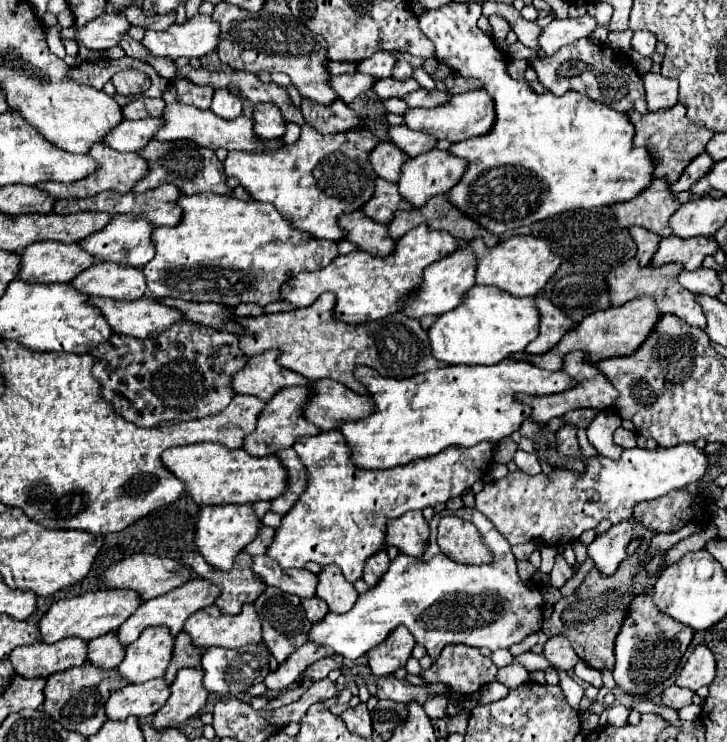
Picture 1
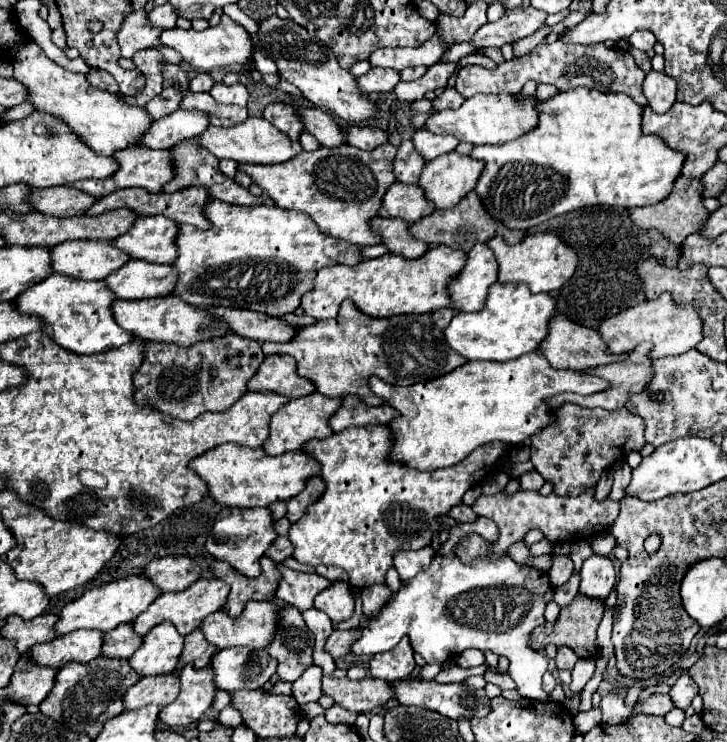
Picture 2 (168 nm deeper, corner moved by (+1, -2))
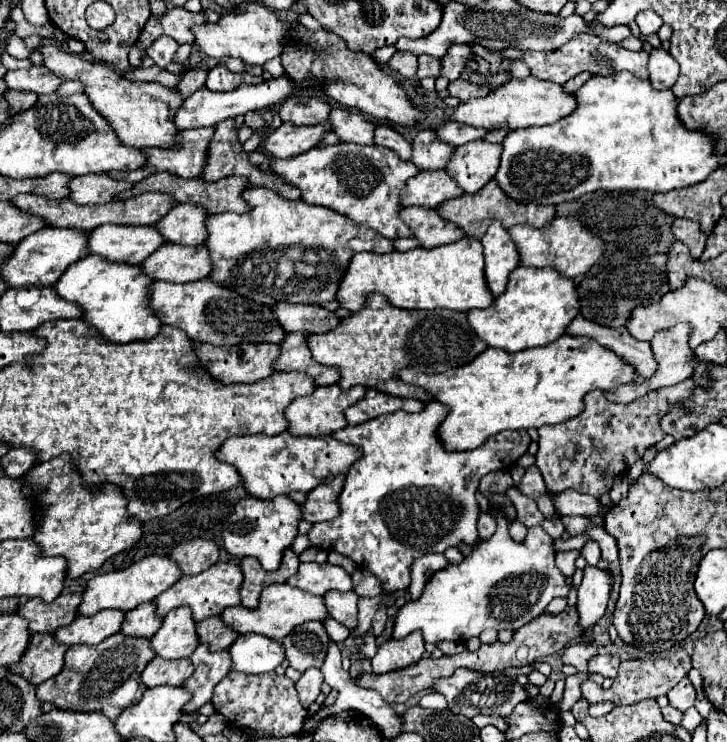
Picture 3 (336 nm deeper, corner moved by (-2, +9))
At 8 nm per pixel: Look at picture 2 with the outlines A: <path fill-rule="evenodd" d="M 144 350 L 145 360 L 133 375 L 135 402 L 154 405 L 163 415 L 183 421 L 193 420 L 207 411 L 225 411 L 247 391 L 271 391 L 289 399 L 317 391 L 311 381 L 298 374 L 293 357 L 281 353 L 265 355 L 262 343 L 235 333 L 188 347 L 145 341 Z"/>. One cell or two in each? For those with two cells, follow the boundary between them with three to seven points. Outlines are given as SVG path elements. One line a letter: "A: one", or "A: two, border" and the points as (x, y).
A: two, border (266, 355), (248, 380), (248, 390)

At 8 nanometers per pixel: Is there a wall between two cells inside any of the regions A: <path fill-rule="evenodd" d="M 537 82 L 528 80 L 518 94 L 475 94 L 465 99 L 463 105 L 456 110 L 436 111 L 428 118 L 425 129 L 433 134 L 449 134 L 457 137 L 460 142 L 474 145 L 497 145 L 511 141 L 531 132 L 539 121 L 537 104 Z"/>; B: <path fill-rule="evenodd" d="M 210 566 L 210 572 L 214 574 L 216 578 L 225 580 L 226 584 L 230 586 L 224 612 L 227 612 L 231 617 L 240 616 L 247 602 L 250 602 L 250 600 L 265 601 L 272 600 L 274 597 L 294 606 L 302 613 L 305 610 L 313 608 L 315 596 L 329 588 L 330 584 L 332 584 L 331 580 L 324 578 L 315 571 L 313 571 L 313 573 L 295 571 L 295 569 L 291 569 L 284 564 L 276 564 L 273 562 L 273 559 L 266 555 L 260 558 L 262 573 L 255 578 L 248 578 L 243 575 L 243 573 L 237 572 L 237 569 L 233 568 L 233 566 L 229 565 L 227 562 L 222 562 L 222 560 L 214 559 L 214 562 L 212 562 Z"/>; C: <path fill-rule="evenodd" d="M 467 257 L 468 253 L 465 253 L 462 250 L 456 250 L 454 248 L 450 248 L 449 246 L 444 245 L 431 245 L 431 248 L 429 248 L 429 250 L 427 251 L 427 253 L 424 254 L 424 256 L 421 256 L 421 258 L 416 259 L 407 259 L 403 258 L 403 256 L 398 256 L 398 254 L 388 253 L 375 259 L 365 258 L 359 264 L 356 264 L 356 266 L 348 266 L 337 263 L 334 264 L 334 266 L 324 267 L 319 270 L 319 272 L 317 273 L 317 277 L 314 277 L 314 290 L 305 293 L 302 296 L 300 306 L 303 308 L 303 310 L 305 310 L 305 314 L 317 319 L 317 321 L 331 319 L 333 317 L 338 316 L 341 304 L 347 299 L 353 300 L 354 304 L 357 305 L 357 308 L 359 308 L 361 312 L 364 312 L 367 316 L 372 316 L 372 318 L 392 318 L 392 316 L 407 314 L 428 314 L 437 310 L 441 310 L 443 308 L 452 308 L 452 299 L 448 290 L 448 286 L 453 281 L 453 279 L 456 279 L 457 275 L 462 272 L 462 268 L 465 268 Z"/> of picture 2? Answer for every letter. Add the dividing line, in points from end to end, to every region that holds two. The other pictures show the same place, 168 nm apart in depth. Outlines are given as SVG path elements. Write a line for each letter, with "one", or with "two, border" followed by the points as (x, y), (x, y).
A: one
B: two, border (278, 565), (277, 569), (281, 577), (275, 590), (275, 596)
C: one

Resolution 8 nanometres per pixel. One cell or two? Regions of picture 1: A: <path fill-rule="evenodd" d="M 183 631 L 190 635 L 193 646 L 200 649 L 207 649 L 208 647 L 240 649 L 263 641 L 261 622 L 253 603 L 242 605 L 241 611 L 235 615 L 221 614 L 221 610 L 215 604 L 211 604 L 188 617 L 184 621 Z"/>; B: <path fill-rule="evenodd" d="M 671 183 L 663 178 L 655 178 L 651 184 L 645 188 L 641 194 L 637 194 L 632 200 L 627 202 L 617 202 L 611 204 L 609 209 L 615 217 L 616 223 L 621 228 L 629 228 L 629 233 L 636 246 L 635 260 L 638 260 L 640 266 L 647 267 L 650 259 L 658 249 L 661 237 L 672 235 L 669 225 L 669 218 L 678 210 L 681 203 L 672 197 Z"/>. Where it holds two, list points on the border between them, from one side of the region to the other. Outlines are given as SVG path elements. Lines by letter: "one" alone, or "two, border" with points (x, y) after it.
A: one
B: two, border (629, 228), (635, 225), (654, 231), (661, 236)

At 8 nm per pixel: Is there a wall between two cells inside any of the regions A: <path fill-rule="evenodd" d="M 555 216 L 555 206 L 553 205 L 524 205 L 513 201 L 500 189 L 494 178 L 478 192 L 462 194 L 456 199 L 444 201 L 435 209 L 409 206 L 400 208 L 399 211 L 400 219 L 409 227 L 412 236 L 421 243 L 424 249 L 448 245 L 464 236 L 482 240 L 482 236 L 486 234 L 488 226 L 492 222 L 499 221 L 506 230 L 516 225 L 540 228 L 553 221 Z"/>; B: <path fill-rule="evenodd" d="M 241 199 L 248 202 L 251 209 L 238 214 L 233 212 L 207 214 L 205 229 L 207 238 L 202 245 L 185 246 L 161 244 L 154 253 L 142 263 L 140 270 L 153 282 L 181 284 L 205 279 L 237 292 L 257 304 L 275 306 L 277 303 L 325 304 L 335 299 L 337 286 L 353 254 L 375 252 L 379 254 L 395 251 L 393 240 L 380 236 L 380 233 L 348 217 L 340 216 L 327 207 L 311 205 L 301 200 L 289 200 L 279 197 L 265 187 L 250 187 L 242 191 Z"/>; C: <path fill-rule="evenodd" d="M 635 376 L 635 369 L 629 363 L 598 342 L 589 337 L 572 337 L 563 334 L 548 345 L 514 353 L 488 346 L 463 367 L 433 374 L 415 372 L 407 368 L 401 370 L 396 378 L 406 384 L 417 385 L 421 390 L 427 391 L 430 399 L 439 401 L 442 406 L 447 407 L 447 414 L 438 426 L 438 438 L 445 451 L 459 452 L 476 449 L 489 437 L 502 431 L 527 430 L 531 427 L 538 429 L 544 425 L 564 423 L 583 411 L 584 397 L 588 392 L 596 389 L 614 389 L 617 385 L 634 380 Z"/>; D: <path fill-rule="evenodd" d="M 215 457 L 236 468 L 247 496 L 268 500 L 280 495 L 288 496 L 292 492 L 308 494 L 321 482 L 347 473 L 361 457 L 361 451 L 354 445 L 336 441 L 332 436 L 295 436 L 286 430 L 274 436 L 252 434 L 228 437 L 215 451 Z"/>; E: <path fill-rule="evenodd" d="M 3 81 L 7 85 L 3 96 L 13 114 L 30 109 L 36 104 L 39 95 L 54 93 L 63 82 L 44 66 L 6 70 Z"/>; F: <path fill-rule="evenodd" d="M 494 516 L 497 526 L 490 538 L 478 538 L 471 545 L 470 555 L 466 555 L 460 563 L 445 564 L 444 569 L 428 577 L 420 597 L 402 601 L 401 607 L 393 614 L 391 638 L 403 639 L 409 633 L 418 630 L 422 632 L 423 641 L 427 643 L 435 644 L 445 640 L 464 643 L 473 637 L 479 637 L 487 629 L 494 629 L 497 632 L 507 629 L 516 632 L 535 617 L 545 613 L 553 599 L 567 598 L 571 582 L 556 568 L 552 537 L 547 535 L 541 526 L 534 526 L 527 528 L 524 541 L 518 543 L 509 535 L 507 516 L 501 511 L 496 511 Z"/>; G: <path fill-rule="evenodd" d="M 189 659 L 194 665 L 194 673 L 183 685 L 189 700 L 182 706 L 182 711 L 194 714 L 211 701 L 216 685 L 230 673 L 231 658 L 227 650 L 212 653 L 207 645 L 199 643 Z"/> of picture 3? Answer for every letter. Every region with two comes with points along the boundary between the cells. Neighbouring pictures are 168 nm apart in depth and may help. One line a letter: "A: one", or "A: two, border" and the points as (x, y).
A: two, border (435, 209), (441, 218), (456, 225), (465, 235)
B: two, border (203, 244), (208, 253), (208, 260), (211, 263), (211, 269), (207, 277)
C: one
D: one
E: two, border (7, 89), (30, 91), (38, 96)
F: one
G: one

